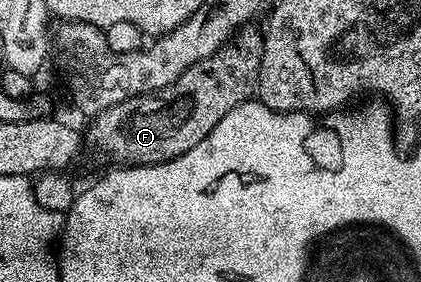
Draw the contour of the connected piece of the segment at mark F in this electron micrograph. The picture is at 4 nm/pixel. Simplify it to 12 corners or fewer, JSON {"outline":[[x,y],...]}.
{"outline":[[238,30],[154,94],[91,119],[116,164],[168,162],[256,93],[264,35]]}

